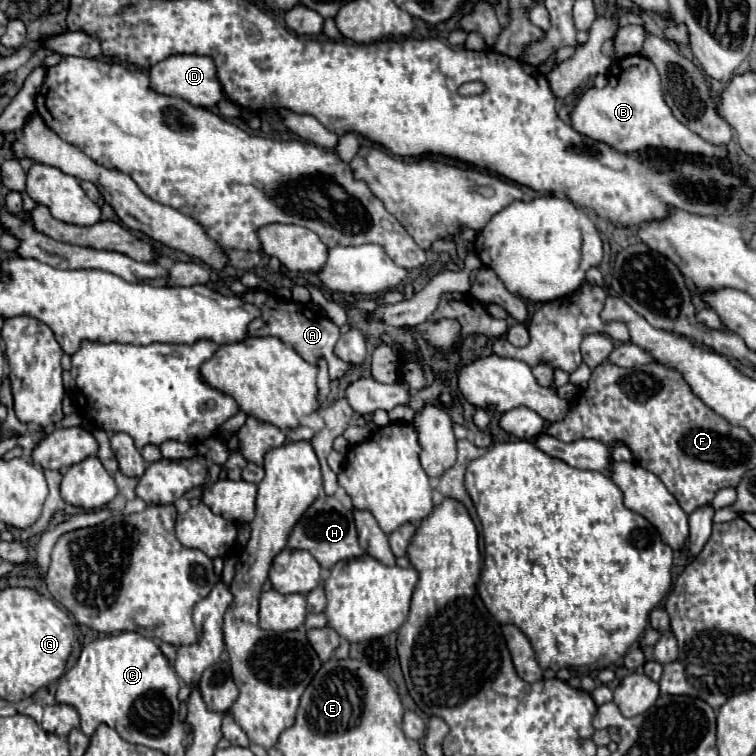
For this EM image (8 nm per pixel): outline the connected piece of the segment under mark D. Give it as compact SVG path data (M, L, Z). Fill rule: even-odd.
M199 54L167 56L159 64L151 66L149 76L151 76L151 88L153 90L157 90L159 94L167 94L167 96L179 96L179 98L191 102L193 106L213 108L225 96L219 80L217 80L215 62L209 56L199 56Z

